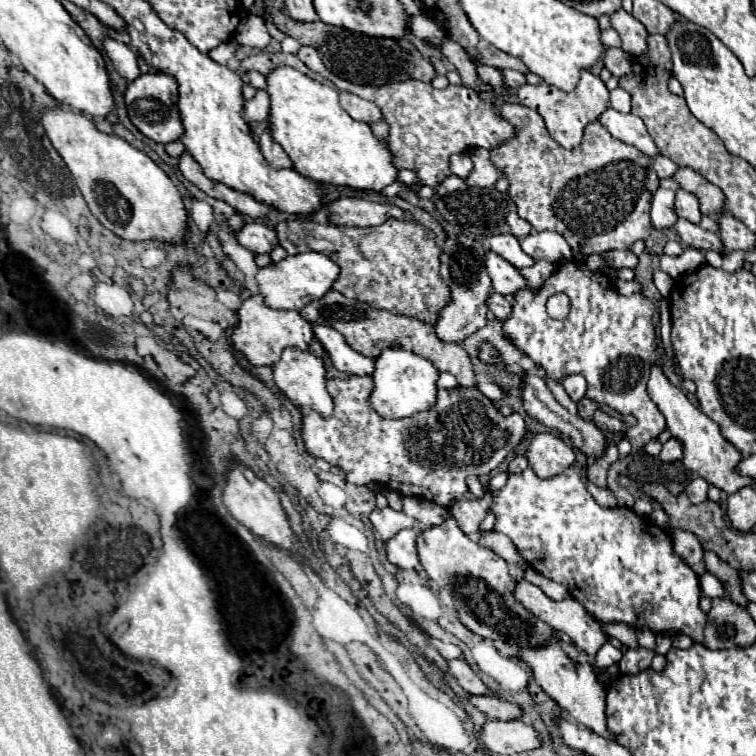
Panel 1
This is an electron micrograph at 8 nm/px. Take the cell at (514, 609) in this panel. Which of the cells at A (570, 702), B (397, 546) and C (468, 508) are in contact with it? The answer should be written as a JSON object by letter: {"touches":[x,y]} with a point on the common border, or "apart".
{"A":{"touches":[535,646]},"B":{"touches":[415,546]},"C":{"touches":[457,523]}}

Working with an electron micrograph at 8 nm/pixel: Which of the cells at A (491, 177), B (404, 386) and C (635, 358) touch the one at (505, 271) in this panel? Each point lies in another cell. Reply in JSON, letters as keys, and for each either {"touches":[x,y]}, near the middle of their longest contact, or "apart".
{"A":"apart","B":"apart","C":{"touches":[519,290]}}

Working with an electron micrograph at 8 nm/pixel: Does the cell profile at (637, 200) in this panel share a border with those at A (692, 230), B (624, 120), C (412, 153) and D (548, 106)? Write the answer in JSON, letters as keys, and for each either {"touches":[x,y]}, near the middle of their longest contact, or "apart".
{"A":"apart","B":{"touches":[620,139]},"C":{"touches":[506,121]},"D":{"touches":[548,130]}}

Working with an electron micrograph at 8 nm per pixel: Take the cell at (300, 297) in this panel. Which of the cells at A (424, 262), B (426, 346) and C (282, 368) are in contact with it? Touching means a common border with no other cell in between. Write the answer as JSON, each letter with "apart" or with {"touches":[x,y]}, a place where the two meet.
{"A":{"touches":[324,255]},"B":{"touches":[316,299]},"C":"apart"}

